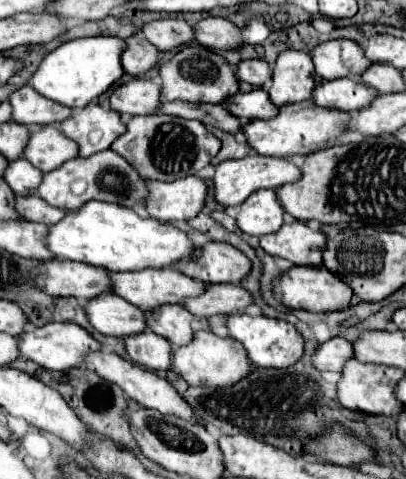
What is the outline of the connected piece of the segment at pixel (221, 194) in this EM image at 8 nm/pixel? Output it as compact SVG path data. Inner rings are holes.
M247 155L243 159L227 159L217 165L213 185L215 185L215 199L225 205L241 205L251 193L259 189L277 189L285 183L293 183L301 177L301 169L287 159L277 159L277 157L263 157L263 155Z

